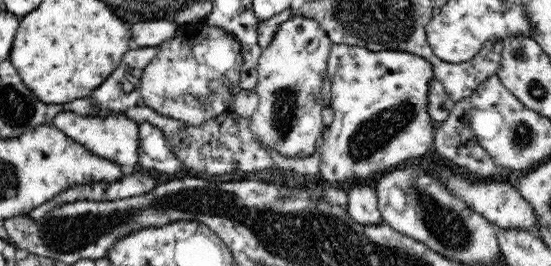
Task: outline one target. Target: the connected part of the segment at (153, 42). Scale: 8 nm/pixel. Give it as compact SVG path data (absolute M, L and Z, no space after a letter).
M175 21L137 22L131 28L130 48L135 50L149 46L160 46L166 40L173 38L179 29L180 27Z

